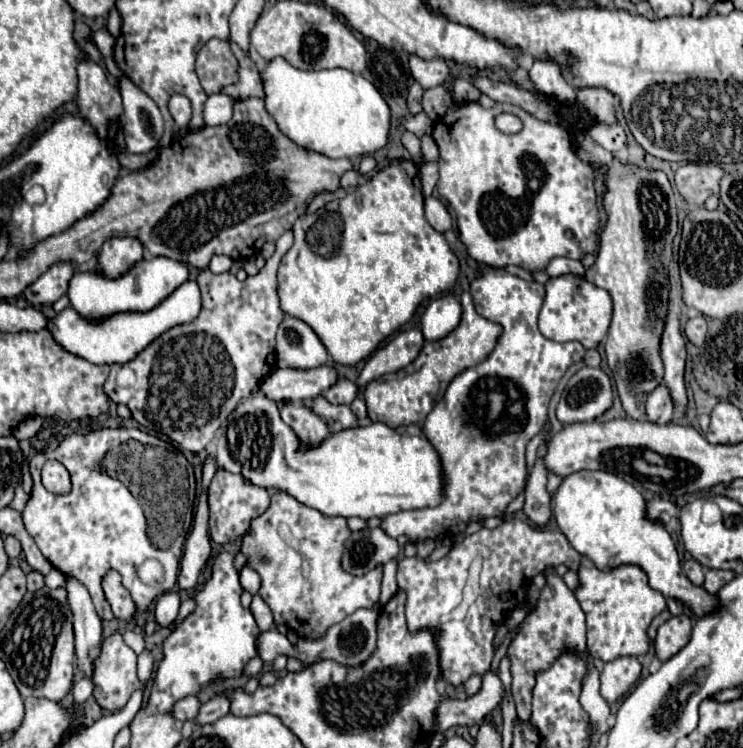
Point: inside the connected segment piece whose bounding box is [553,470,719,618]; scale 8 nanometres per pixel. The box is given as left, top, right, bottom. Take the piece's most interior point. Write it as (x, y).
(603, 517)

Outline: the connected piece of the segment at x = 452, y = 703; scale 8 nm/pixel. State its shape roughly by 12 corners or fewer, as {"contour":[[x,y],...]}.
{"contour":[[497,674],[483,676],[479,694],[443,698],[435,710],[435,732],[479,724],[503,700]]}

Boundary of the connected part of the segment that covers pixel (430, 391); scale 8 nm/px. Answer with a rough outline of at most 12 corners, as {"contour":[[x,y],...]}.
{"contour":[[461,294],[461,324],[365,386],[373,422],[421,424],[503,328]]}

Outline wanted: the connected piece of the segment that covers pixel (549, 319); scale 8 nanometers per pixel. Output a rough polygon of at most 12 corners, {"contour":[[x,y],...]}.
{"contour":[[579,276],[551,278],[541,334],[597,348],[611,296]]}

